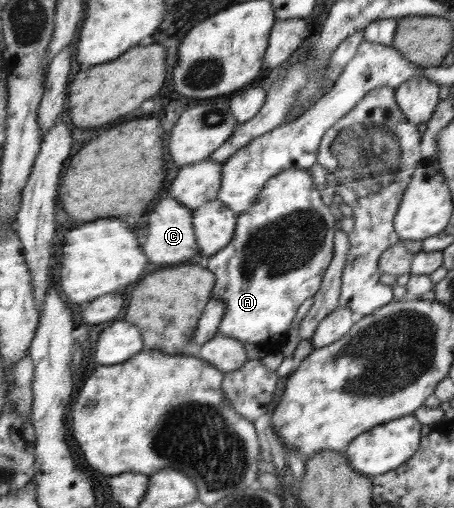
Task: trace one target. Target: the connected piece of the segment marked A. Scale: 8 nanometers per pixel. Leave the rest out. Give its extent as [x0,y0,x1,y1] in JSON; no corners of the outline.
[204,167,335,344]

